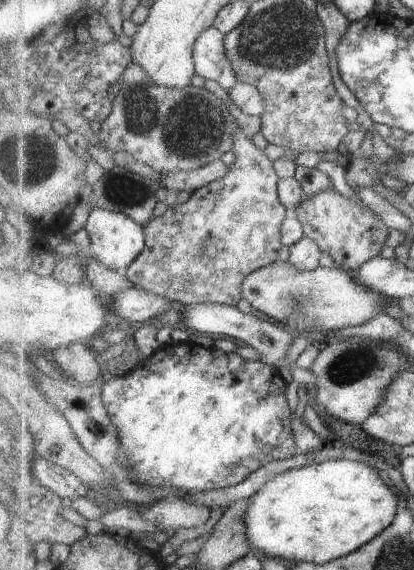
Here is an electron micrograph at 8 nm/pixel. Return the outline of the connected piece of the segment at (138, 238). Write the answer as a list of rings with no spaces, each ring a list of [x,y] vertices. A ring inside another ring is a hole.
[[[94,207],[91,209],[87,223],[85,224],[86,232],[90,236],[90,246],[86,250],[90,257],[93,257],[103,266],[108,266],[118,272],[126,270],[142,255],[146,249],[147,233],[144,225],[140,225],[132,218],[125,216],[123,213]]]

